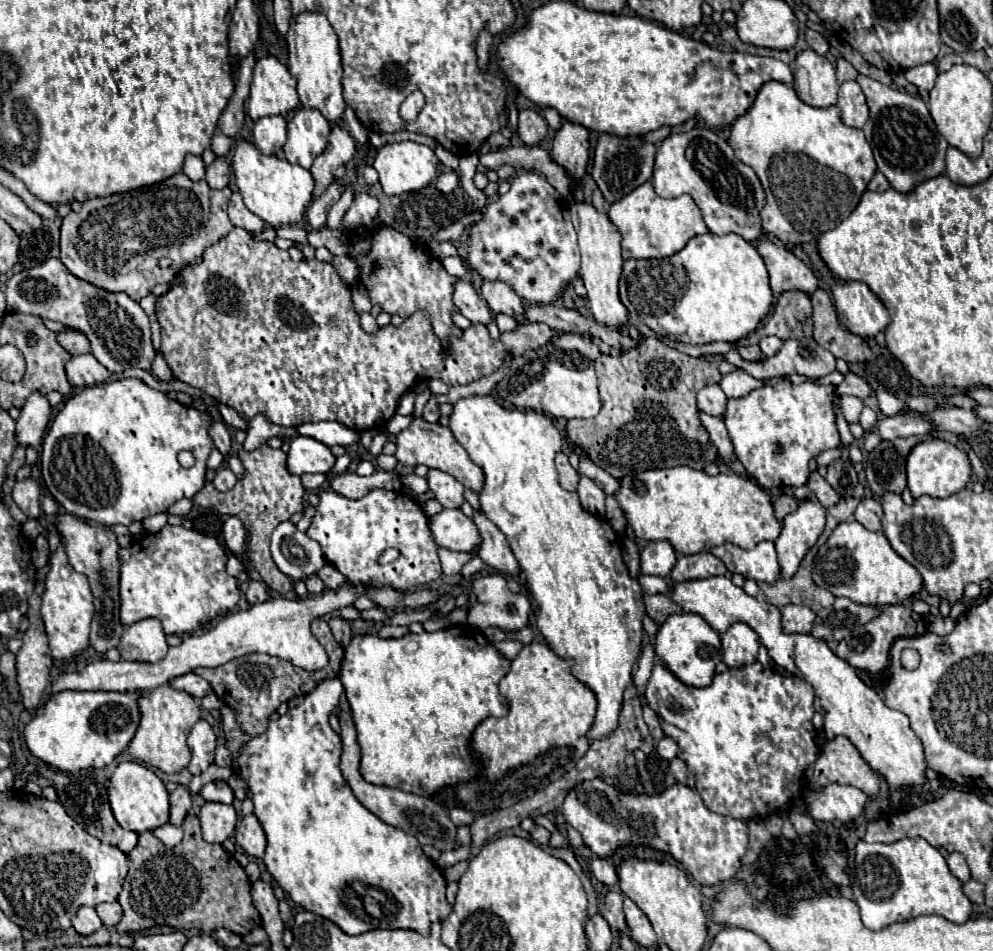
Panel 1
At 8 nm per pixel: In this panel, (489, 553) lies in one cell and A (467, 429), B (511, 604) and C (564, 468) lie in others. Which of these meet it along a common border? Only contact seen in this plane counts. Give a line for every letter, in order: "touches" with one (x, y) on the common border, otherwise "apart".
A: touches (505, 539)
B: touches (501, 573)
C: apart

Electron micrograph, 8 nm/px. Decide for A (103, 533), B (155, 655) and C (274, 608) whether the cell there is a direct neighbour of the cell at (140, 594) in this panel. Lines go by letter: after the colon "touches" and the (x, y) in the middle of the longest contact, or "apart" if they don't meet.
A: touches (118, 589)
B: touches (148, 618)
C: touches (225, 615)

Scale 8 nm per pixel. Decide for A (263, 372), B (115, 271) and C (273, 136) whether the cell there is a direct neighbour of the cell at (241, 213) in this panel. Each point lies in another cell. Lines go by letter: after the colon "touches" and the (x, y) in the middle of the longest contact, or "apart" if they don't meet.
A: touches (245, 230)
B: touches (227, 211)
C: apart

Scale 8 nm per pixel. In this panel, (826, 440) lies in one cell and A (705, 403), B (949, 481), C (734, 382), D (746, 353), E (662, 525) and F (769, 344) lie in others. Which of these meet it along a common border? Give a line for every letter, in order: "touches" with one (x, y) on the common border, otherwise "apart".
A: touches (725, 409)
B: apart
C: touches (745, 395)
D: apart
E: touches (757, 483)
F: apart

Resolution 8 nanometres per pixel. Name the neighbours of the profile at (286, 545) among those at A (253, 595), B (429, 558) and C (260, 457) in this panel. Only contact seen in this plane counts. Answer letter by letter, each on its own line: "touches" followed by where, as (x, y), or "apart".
A: apart
B: touches (319, 546)
C: touches (271, 555)

